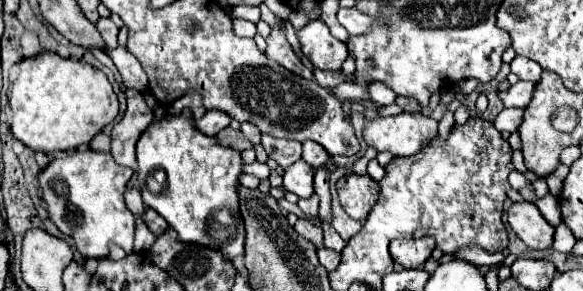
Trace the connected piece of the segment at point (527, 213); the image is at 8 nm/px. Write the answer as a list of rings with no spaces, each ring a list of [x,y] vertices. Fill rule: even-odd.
[[[529,201],[513,203],[509,207],[509,225],[515,231],[515,235],[531,249],[549,249],[553,243],[555,229]]]

